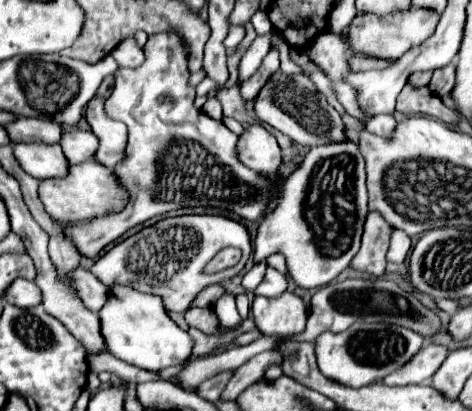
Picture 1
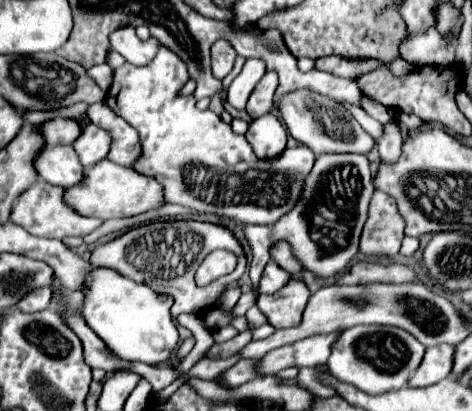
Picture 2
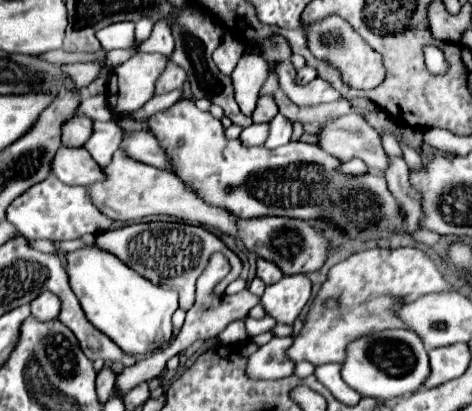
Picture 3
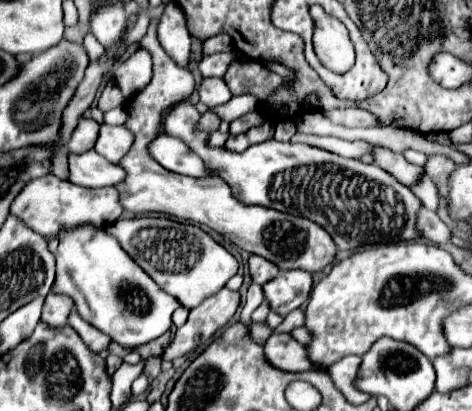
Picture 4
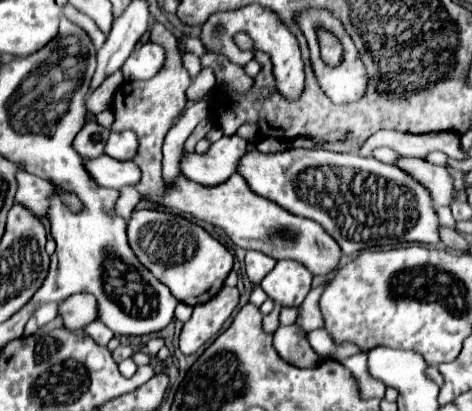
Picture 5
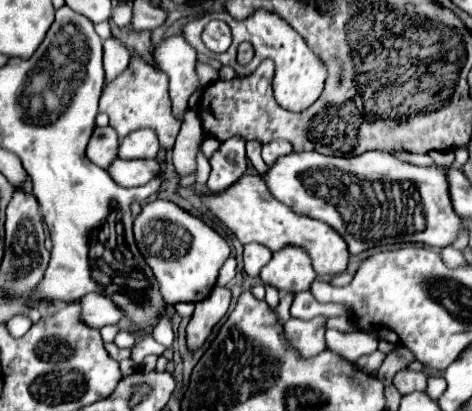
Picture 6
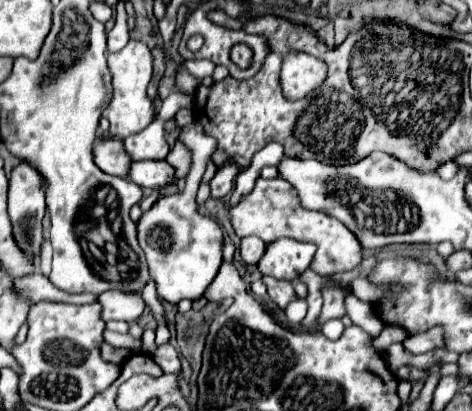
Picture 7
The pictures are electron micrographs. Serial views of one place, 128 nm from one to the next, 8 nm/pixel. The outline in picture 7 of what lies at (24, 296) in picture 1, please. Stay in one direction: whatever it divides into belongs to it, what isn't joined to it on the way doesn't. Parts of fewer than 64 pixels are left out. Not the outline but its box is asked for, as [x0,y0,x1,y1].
[98,290,146,322]

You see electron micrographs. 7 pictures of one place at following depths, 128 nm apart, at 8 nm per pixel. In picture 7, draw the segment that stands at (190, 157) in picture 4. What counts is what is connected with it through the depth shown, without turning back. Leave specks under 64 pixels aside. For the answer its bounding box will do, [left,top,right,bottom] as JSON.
[210,160,238,198]

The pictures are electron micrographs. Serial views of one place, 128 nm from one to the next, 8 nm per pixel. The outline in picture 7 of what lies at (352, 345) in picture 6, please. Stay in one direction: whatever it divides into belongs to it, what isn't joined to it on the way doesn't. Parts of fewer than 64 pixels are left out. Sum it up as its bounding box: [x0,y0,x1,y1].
[322,318,412,350]

